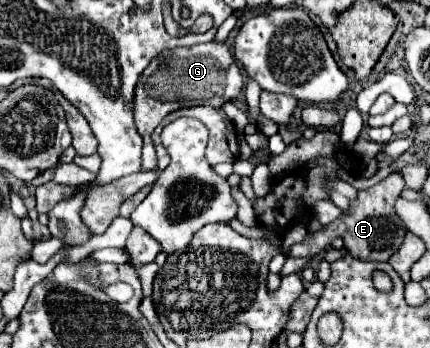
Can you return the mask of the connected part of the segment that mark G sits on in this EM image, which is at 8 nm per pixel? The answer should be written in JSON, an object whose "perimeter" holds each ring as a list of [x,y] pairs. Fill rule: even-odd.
{"perimeter":[[[196,44],[190,48],[164,50],[162,56],[152,60],[142,72],[134,92],[134,122],[136,130],[144,140],[142,148],[142,170],[156,170],[156,152],[152,150],[150,134],[162,122],[162,118],[178,108],[186,106],[222,106],[236,98],[242,90],[242,74],[236,60],[226,44]]]}

